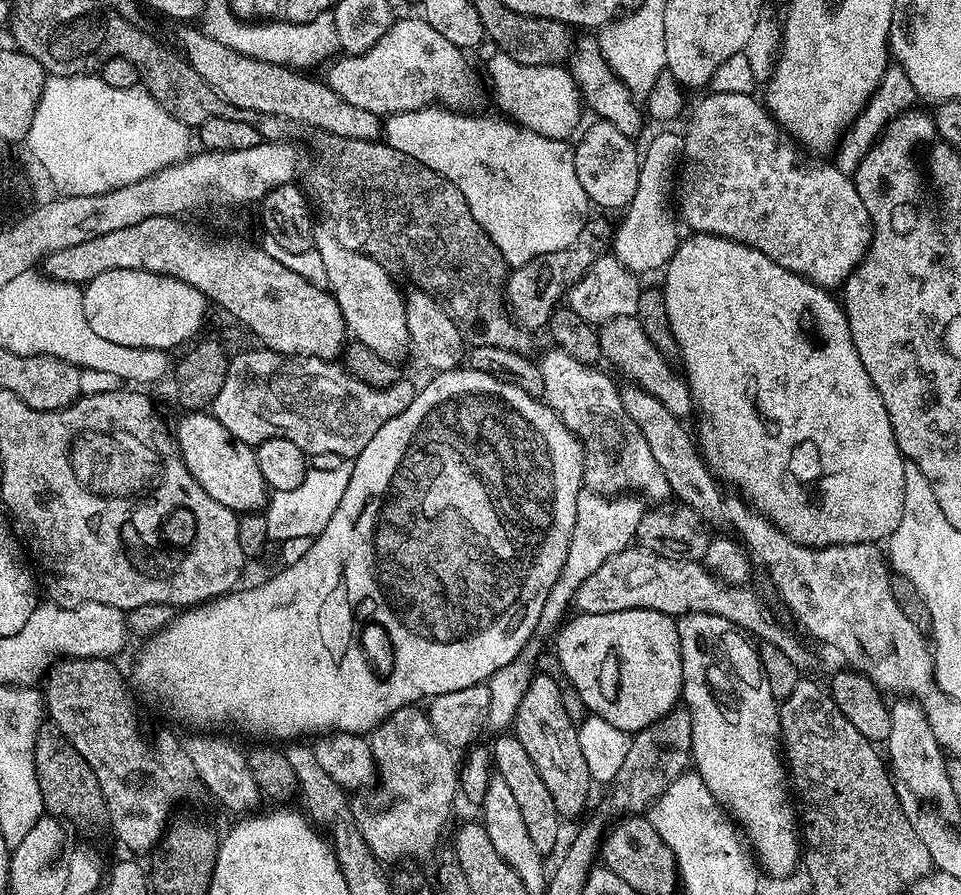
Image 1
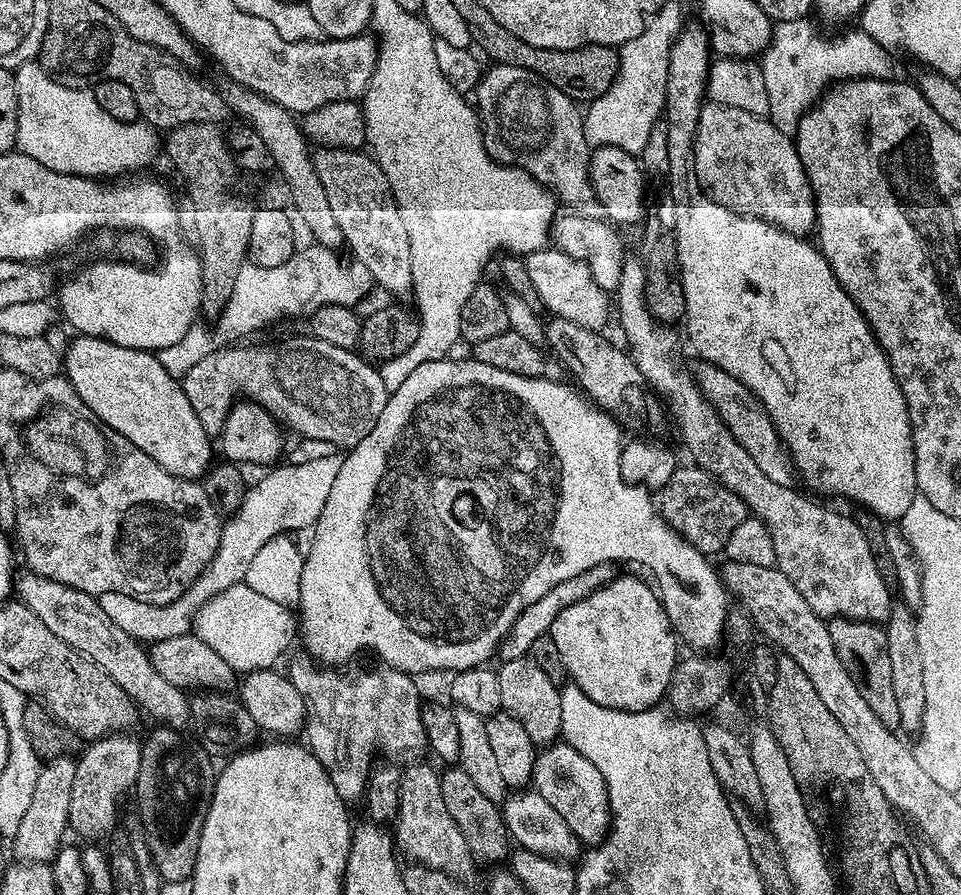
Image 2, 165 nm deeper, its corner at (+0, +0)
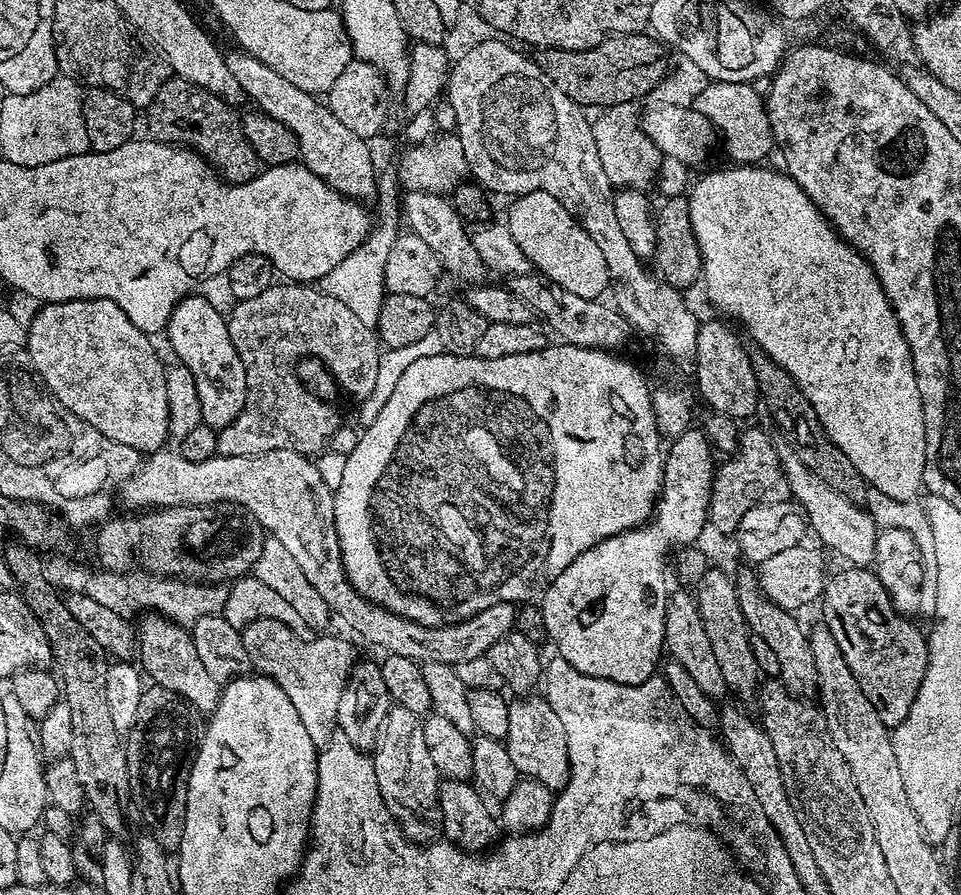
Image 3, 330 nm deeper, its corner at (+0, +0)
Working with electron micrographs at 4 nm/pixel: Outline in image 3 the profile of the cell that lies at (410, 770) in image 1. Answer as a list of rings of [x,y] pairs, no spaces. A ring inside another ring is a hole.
[[[272,619],[251,622],[242,629],[242,635],[249,665],[259,675],[269,676],[282,686],[282,690],[286,690],[286,698],[290,698],[294,710],[298,710],[298,718],[302,718],[302,726],[306,726],[306,734],[310,734],[317,746],[327,745],[336,728],[338,700],[342,698],[342,690],[358,663],[358,655],[351,642],[340,636],[324,636],[328,634],[303,641],[282,622]]]

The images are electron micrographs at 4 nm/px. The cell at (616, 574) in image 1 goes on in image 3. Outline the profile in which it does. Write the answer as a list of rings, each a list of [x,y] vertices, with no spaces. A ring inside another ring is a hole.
[[[161,450],[151,453],[136,469],[135,474],[119,489],[119,497],[121,495],[124,498],[130,510],[180,508],[184,504],[201,506],[237,504],[242,506],[250,514],[254,514],[254,518],[258,518],[258,522],[271,539],[282,542],[282,546],[286,546],[286,551],[298,562],[302,574],[306,574],[306,582],[310,582],[310,586],[314,586],[314,590],[322,594],[322,602],[326,602],[329,613],[336,615],[337,612],[366,643],[381,648],[381,653],[410,658],[421,666],[430,662],[442,662],[455,666],[462,662],[470,662],[471,659],[479,656],[487,656],[494,642],[498,642],[515,629],[518,611],[516,604],[490,606],[476,616],[463,620],[461,624],[448,624],[444,628],[427,628],[362,598],[362,594],[358,594],[348,580],[344,563],[340,557],[340,543],[334,518],[336,497],[330,486],[322,480],[315,463],[309,457],[298,454],[294,450],[266,450],[266,454],[254,454],[253,456],[215,455],[206,458],[206,462],[186,462],[186,458],[182,458],[179,451],[168,451]]]

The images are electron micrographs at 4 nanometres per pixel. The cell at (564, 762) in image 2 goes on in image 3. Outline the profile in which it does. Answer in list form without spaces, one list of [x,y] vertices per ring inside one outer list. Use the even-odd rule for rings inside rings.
[[[528,694],[509,703],[508,717],[510,726],[506,729],[506,743],[510,762],[514,762],[517,773],[521,777],[537,780],[547,788],[563,789],[568,782],[568,747],[566,729],[562,727],[558,714],[554,714],[554,706],[550,706],[543,695]]]

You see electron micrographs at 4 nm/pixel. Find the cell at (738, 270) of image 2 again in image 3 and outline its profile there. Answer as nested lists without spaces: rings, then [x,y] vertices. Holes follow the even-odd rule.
[[[730,166],[721,172],[712,172],[687,189],[686,195],[690,206],[690,226],[694,226],[694,238],[698,238],[698,250],[702,254],[704,271],[702,287],[708,291],[708,300],[721,312],[719,315],[733,316],[744,323],[748,331],[747,339],[760,348],[786,372],[806,394],[814,414],[822,422],[826,434],[850,458],[850,462],[862,474],[862,478],[873,489],[899,501],[915,501],[916,491],[921,491],[924,482],[924,463],[926,462],[926,426],[922,414],[922,394],[918,394],[918,382],[912,365],[912,355],[906,346],[906,340],[900,329],[898,318],[874,274],[860,252],[851,244],[844,243],[836,229],[829,224],[823,214],[810,202],[810,198],[793,182],[791,176],[783,171],[771,172],[766,166]]]

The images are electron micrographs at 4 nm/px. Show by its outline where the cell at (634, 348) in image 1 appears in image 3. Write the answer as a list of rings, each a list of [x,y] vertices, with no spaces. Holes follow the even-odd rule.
[[[780,442],[775,447],[781,468],[785,472],[786,482],[789,483],[791,499],[804,513],[811,535],[813,532],[821,540],[819,543],[829,553],[831,553],[830,551],[837,552],[842,559],[848,560],[844,562],[849,565],[871,565],[876,559],[876,538],[878,535],[878,529],[871,514],[861,505],[842,498],[842,494],[836,493],[835,490],[830,490],[830,486],[826,486],[826,482],[822,482],[822,478],[814,478],[814,474],[810,474],[810,470],[806,470],[806,466],[802,466],[798,454],[794,454],[794,450],[790,450],[788,444]]]

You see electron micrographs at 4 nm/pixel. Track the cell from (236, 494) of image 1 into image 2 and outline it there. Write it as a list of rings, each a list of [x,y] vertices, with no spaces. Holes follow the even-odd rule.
[[[81,336],[75,337],[76,341],[65,351],[62,356],[62,372],[68,381],[74,386],[74,390],[78,394],[78,398],[82,398],[82,402],[86,402],[86,406],[90,406],[90,410],[94,410],[94,414],[98,414],[98,418],[102,418],[102,422],[106,422],[106,426],[113,428],[118,434],[122,434],[128,441],[138,450],[142,450],[142,454],[150,454],[150,458],[154,458],[154,462],[158,462],[158,466],[162,466],[162,470],[166,470],[175,476],[181,476],[184,480],[196,480],[203,477],[204,473],[212,467],[214,457],[212,457],[212,448],[214,452],[214,440],[207,430],[202,426],[202,422],[198,422],[198,414],[194,414],[194,406],[190,406],[190,398],[186,398],[184,393],[184,385],[179,379],[170,374],[166,374],[166,369],[162,366],[159,355],[153,354],[151,351],[143,348],[127,348],[126,346],[118,346],[110,340],[105,340],[103,336]]]

